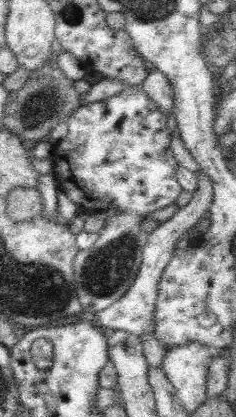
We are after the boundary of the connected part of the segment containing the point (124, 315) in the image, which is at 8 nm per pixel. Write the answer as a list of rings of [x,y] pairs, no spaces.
[[[200,173],[197,176],[197,189],[193,192],[192,199],[185,206],[181,206],[171,218],[159,225],[149,234],[147,243],[143,248],[143,259],[138,274],[126,294],[108,306],[108,309],[92,314],[90,319],[99,327],[112,330],[124,330],[138,338],[146,333],[156,334],[156,303],[158,300],[158,281],[164,272],[167,262],[172,258],[173,250],[176,248],[176,242],[182,236],[188,235],[189,230],[197,226],[197,223],[203,219],[213,201],[212,181],[207,174]]]

